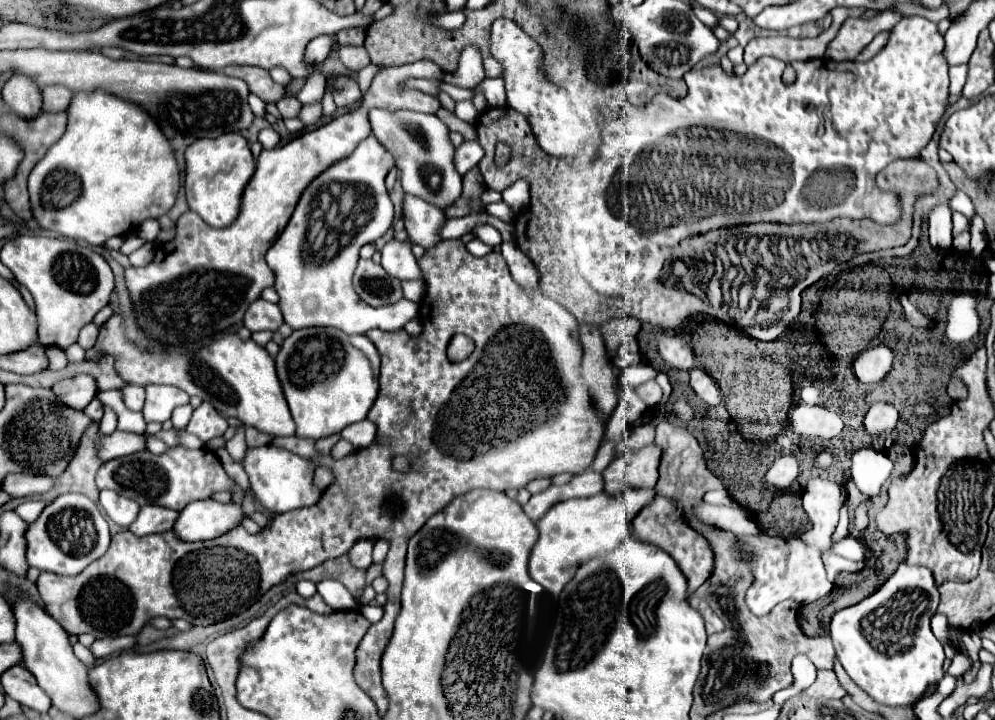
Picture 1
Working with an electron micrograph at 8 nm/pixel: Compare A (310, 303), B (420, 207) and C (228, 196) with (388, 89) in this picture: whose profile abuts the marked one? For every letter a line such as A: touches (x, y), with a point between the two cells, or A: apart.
A: touches (298, 201)
B: apart
C: touches (239, 208)

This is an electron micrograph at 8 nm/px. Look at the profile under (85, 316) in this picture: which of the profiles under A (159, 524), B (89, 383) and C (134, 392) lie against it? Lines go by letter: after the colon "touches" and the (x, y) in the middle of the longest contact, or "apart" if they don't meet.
A: apart
B: apart
C: apart

